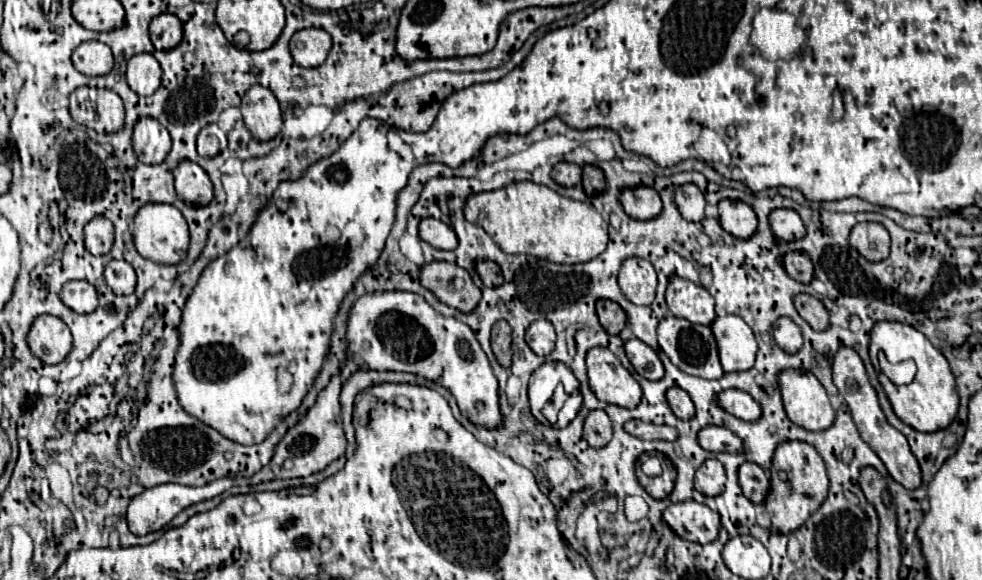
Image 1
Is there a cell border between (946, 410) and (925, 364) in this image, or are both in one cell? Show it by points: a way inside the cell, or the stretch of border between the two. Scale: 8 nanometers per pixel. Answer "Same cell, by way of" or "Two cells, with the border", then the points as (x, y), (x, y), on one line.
Same cell, by way of (938, 408)

